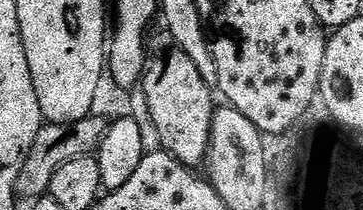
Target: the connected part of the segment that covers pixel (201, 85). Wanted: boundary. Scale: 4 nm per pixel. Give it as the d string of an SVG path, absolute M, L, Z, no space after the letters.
M165 31L157 33L148 40L147 65L141 78L141 90L147 100L145 113L160 146L182 165L199 167L207 160L211 124L217 108L217 102L211 98L213 89L201 79L201 71L197 71L193 59L177 47L172 37Z

